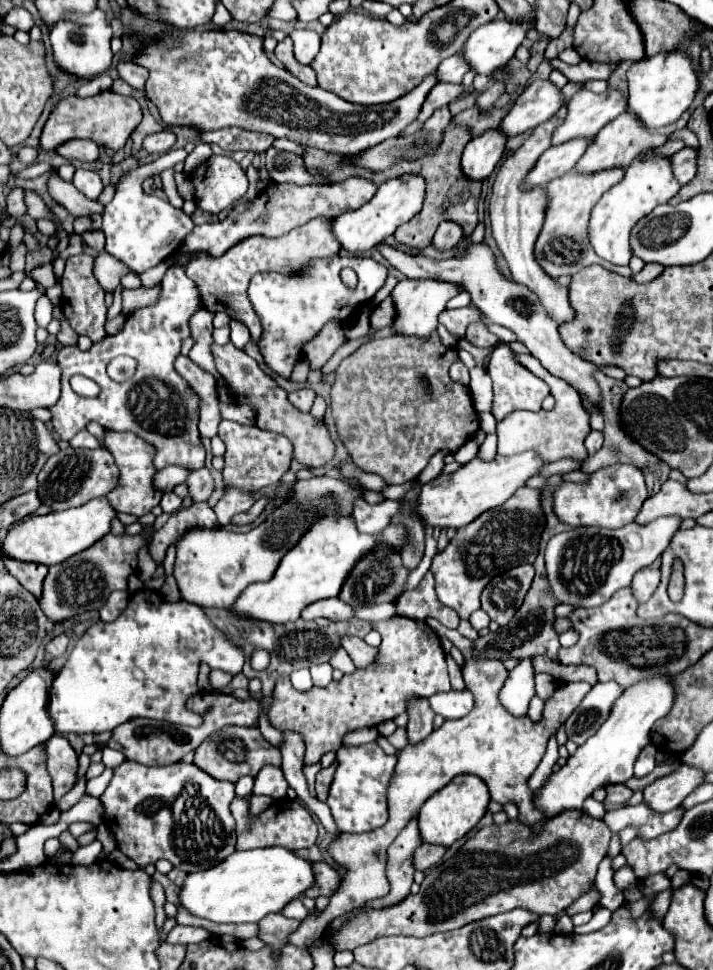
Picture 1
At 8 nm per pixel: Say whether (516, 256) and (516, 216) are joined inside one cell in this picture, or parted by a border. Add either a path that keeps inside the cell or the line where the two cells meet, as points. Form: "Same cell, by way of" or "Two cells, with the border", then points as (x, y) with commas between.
Same cell, by way of (510, 236)

